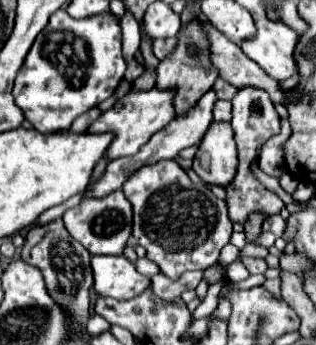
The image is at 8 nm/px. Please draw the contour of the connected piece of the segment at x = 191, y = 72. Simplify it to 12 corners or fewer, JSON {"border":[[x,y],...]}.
{"border":[[196,20],[180,30],[178,52],[156,68],[172,90],[176,118],[212,88],[206,34]]}

